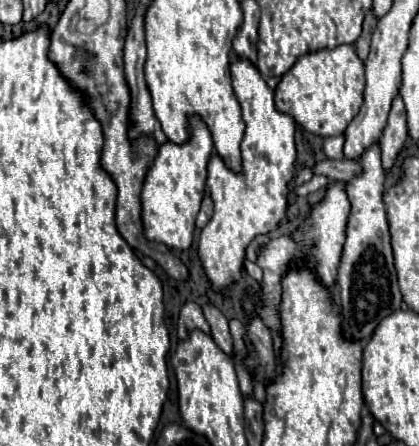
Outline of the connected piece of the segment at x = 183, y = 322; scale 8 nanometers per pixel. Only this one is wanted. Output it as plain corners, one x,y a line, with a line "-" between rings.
186,302
178,316
178,338
186,338
190,330
202,330
210,334
210,326
202,314
202,308
196,302

